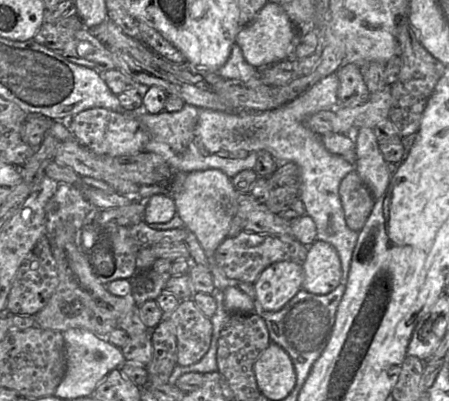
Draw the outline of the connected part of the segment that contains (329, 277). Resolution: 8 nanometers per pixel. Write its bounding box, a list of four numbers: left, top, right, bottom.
[302,240,341,294]

